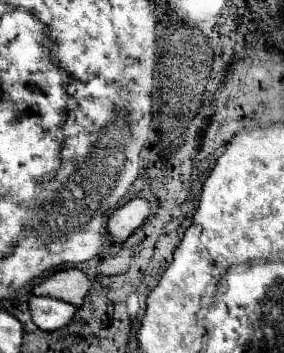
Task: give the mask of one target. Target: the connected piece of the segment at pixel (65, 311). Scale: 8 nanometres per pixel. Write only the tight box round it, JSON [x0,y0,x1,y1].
[30,297,76,331]

